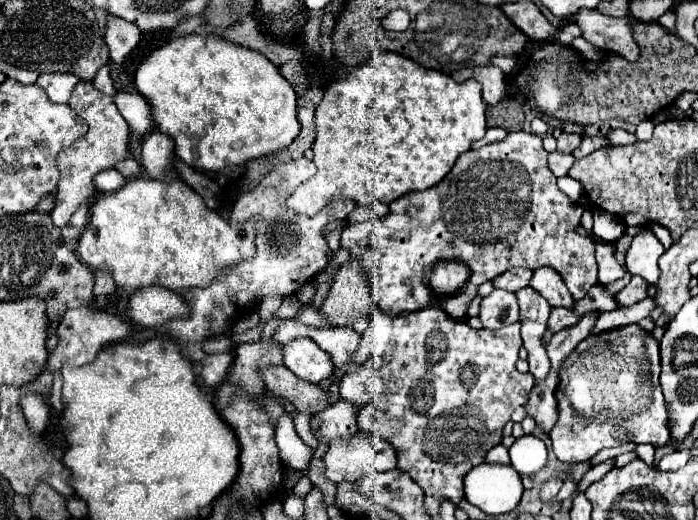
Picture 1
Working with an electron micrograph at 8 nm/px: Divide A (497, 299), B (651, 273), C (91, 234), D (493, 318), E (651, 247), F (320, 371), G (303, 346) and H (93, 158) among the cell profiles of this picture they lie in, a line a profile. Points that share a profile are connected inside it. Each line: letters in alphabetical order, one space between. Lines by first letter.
A D
B E
C
F G
H

